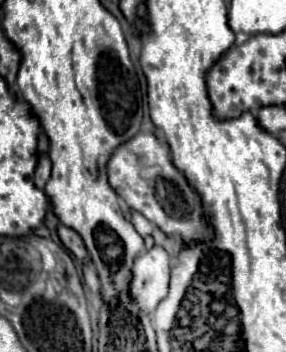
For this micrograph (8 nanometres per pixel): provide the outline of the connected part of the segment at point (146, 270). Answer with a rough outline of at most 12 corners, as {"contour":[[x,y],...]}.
{"contour":[[154,246],[132,266],[130,298],[152,314],[168,294],[170,258]]}

